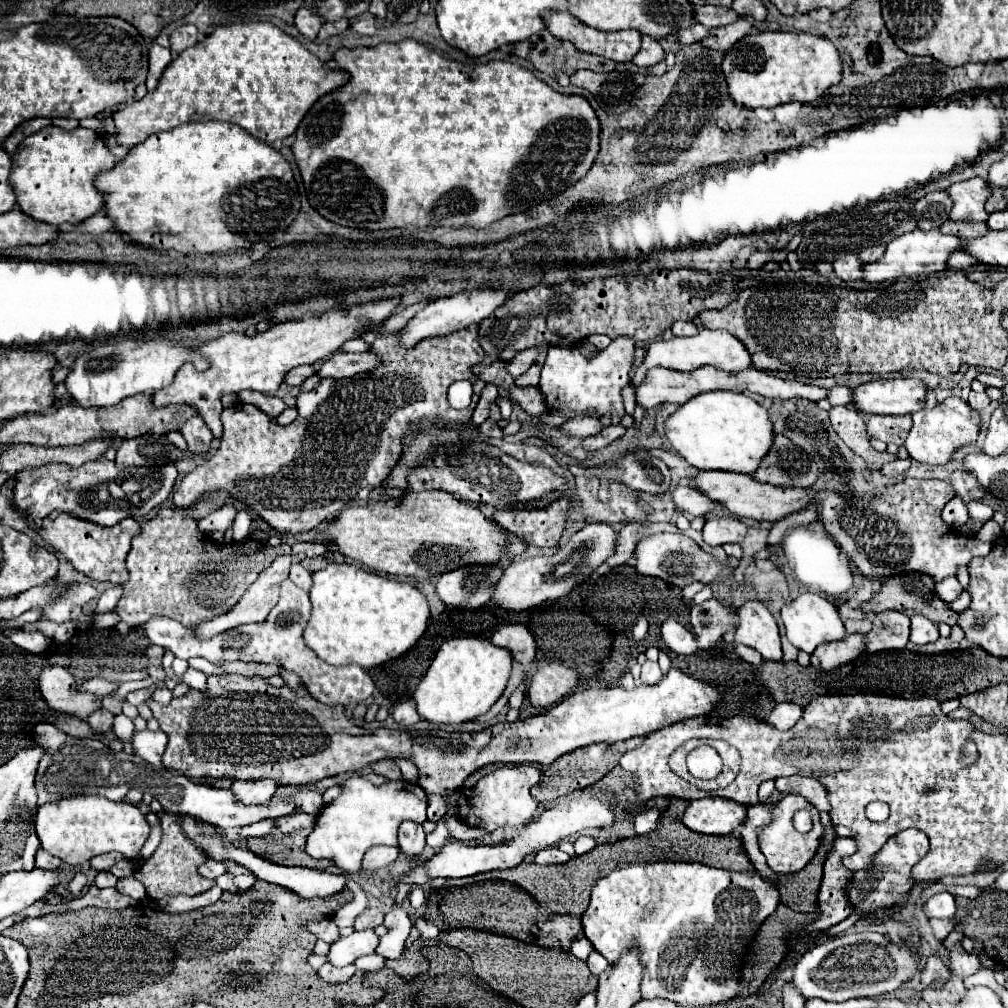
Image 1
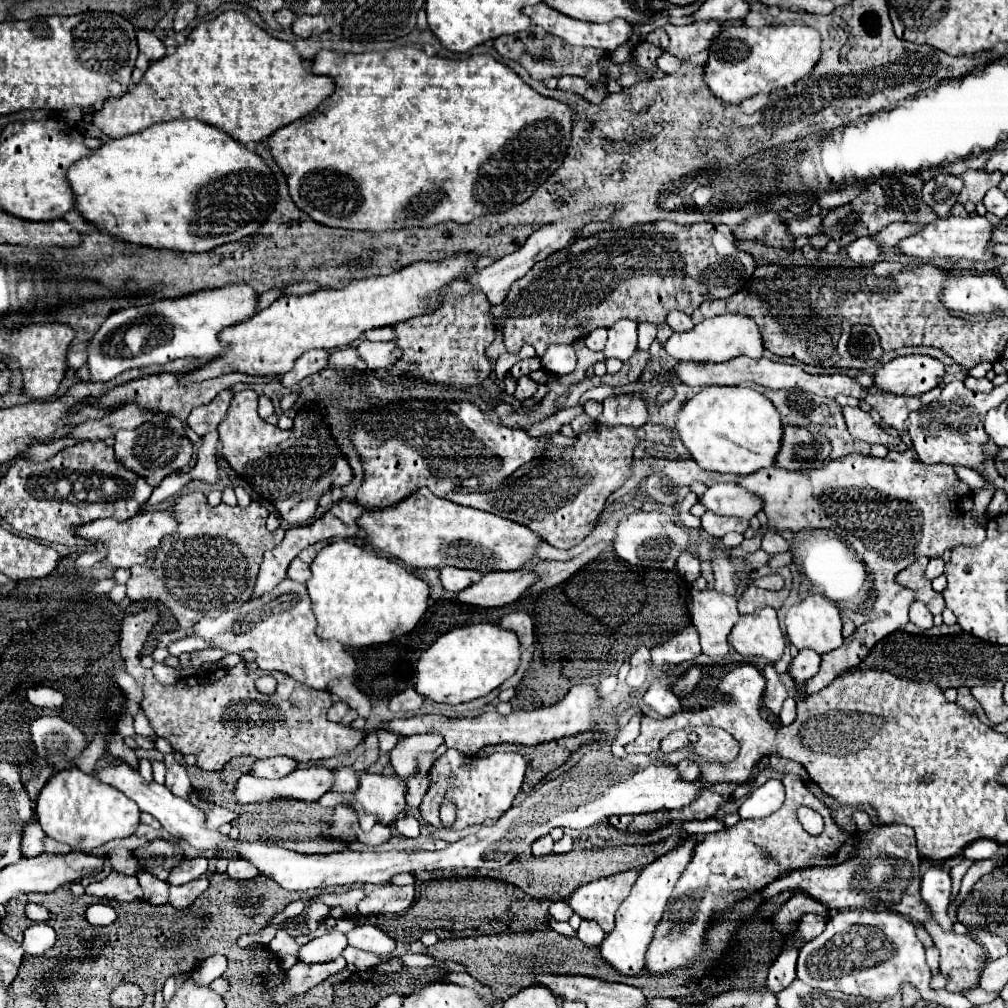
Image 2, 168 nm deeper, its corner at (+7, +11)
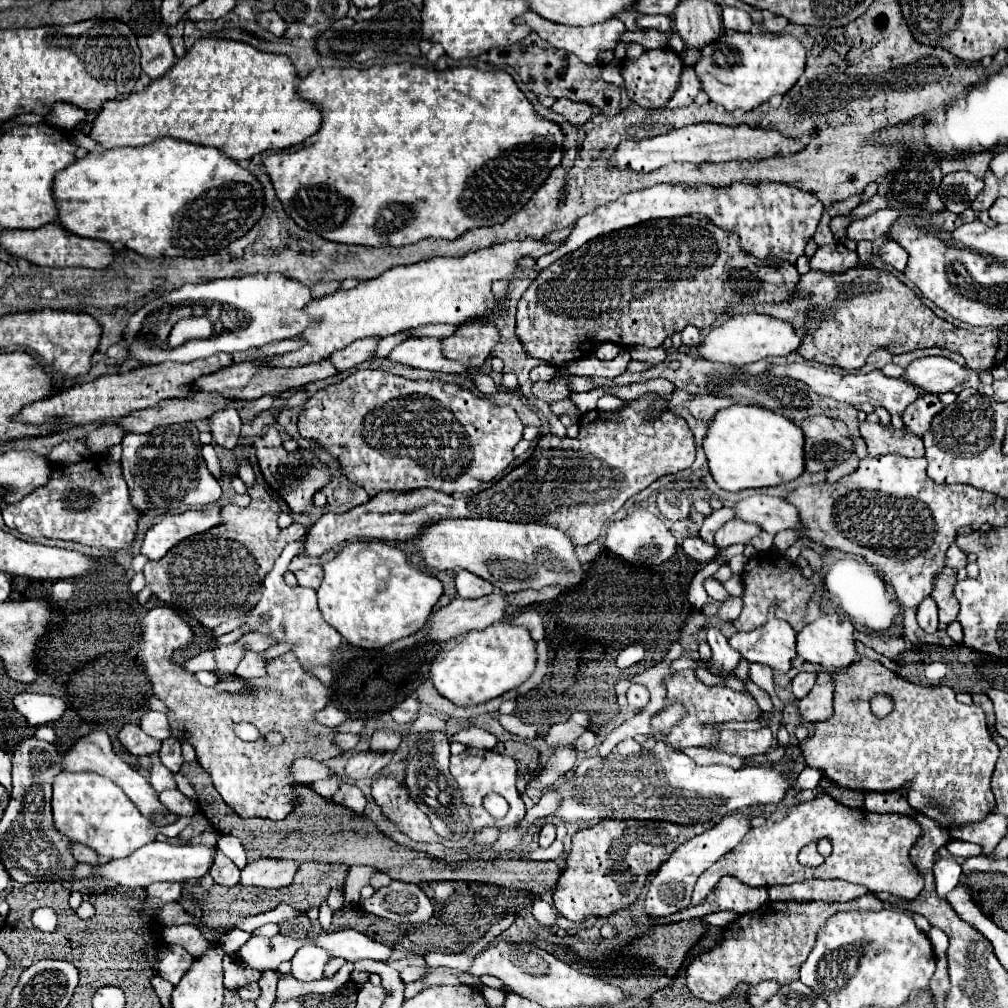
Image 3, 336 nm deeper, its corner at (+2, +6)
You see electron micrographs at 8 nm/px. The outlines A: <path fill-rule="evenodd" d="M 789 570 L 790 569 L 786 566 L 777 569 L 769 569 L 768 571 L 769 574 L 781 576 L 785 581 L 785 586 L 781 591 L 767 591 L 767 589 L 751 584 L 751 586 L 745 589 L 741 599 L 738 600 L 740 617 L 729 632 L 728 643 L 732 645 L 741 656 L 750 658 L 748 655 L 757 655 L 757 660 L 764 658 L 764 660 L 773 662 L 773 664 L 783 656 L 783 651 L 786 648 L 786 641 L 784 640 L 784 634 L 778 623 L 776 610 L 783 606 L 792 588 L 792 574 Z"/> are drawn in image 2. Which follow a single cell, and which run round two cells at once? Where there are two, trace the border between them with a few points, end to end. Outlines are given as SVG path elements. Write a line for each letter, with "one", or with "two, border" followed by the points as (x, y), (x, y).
A: two, border (775, 610), (770, 606), (762, 606), (750, 613), (740, 614)

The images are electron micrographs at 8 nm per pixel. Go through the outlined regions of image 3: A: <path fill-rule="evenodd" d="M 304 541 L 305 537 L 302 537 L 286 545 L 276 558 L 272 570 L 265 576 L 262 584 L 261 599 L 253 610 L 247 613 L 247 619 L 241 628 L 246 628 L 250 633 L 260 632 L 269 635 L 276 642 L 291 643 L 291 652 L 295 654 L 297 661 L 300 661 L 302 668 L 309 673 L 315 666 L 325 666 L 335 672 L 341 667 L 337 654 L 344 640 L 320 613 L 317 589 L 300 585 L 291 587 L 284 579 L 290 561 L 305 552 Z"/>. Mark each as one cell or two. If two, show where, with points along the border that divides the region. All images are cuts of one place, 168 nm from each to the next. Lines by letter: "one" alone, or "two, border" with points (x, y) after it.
A: one

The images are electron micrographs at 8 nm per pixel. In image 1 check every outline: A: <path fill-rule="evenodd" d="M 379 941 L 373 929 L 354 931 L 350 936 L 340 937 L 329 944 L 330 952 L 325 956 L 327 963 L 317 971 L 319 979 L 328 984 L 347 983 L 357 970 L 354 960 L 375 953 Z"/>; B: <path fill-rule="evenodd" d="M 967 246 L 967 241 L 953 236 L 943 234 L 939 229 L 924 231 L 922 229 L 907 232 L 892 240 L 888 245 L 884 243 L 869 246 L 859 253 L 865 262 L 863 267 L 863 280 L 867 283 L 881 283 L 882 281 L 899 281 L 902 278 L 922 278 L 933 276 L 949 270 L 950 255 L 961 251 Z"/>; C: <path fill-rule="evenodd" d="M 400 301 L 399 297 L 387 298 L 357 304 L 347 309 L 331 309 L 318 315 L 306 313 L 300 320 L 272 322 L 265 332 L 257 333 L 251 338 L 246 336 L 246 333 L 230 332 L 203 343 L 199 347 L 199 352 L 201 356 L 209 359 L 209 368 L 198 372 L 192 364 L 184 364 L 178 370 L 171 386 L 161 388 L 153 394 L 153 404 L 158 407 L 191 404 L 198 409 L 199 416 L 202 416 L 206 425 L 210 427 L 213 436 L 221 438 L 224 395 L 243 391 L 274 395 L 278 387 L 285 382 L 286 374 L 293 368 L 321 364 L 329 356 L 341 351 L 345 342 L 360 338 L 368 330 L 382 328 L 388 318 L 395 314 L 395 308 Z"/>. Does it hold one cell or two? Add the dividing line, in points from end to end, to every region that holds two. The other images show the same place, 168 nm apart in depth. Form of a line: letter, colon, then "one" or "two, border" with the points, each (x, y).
A: two, border (327, 963), (329, 962), (338, 967), (353, 963)
B: two, border (887, 245), (880, 258), (865, 263)
C: one

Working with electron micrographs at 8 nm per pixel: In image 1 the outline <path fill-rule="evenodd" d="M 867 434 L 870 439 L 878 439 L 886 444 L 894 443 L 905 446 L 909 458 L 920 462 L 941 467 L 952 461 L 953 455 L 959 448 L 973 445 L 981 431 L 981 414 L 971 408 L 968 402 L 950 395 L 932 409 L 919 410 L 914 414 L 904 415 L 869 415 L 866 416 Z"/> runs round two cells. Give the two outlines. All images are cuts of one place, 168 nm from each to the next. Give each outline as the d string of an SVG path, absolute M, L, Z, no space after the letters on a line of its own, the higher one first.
M950 395L949 398L939 402L932 409L919 410L912 414L913 425L904 445L908 451L909 458L920 462L941 467L952 461L953 455L959 448L966 445L973 445L978 439L981 431L981 414L971 408L968 402Z
M869 415L866 416L867 434L870 439L878 439L886 444L903 446L912 429L912 415Z

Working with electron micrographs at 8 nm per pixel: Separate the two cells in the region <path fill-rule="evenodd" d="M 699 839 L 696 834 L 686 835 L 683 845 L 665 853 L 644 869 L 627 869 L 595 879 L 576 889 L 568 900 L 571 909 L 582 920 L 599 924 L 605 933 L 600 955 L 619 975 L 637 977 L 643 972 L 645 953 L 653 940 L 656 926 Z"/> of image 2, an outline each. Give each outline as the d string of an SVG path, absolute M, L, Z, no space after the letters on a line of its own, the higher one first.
M696 834L686 835L683 845L677 849L672 849L644 867L630 889L628 897L617 908L614 917L614 929L604 937L604 941L600 945L600 955L619 975L637 977L643 972L645 953L651 940L653 940L656 926L663 916L667 900L671 897L677 880L689 863L699 839L700 837Z
M641 870L618 871L576 889L568 900L571 909L582 920L599 924L605 936L614 929L614 917L619 905L628 897Z

